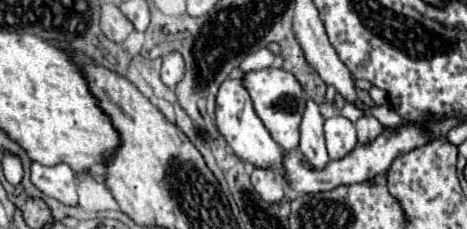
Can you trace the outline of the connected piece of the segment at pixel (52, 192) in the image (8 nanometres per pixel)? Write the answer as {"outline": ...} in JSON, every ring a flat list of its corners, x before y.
{"outline":[[32,163,32,183,48,197,58,199,64,205,76,207,76,173,66,163,44,167,40,163]]}

